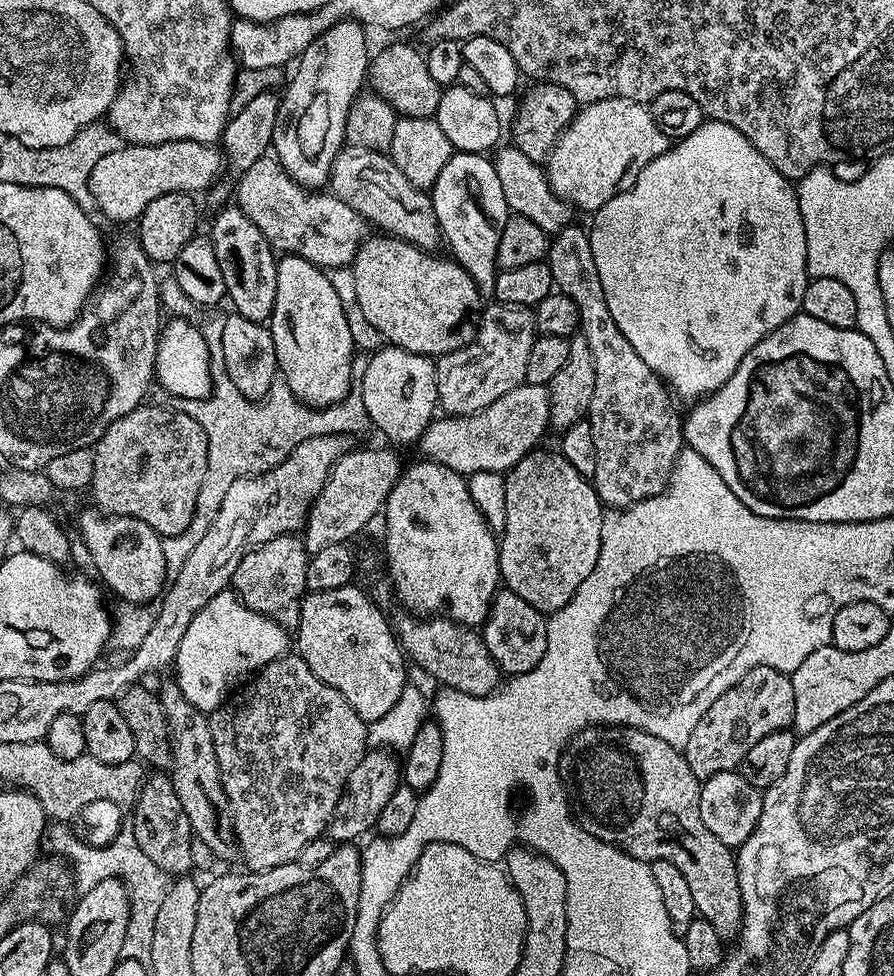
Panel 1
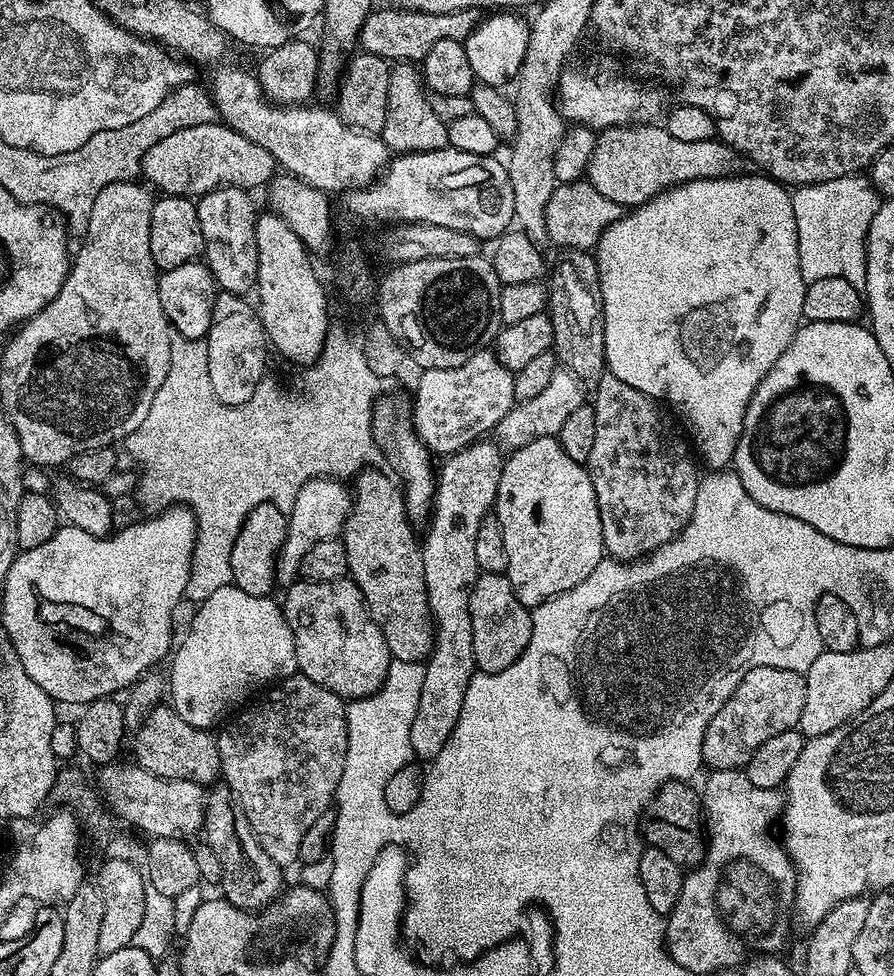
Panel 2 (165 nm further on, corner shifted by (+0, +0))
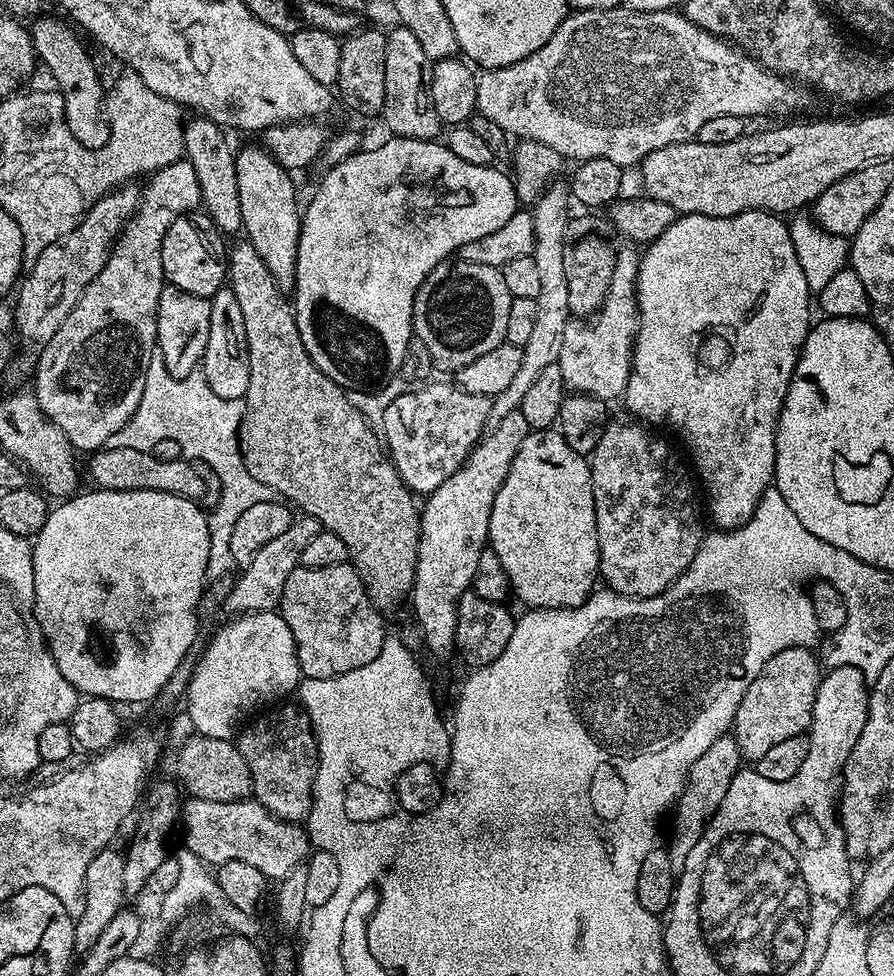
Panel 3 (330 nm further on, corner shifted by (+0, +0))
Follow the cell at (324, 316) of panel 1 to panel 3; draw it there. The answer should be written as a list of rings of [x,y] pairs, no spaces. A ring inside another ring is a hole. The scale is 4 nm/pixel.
[[[263,146],[239,149],[236,152],[236,173],[238,174],[238,202],[242,202],[242,229],[247,243],[258,250],[266,270],[282,290],[288,290],[296,283],[296,259],[302,204],[296,201],[293,177]]]

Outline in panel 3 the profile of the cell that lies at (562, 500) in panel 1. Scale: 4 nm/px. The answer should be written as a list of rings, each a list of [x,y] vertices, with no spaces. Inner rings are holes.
[[[532,430],[529,431],[526,442],[518,446],[518,454],[514,454],[514,462],[494,498],[494,506],[490,510],[490,530],[488,531],[488,543],[498,554],[498,562],[502,562],[502,570],[506,570],[508,581],[512,584],[512,592],[522,603],[533,608],[573,608],[586,598],[591,596],[598,584],[600,571],[600,551],[598,550],[598,526],[596,525],[596,511],[594,510],[594,490],[592,489],[592,469],[589,461],[579,456],[562,438],[558,430]]]

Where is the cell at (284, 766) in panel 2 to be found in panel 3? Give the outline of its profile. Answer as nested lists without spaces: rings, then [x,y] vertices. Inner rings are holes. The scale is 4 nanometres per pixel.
[[[284,706],[273,707],[245,723],[234,743],[248,763],[254,799],[279,819],[304,822],[311,812],[312,791],[319,768],[315,730],[302,707],[280,707]]]

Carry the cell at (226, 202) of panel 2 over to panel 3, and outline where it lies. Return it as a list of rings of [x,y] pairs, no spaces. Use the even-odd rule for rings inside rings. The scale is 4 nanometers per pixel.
[[[196,114],[184,125],[184,151],[186,159],[193,164],[201,191],[200,203],[203,211],[214,222],[221,234],[239,233],[242,222],[242,202],[238,202],[238,174],[236,152],[228,145],[225,129],[205,116]]]

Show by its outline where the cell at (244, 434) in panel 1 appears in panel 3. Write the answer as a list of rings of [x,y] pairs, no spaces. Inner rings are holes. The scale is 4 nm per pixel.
[[[153,358],[146,370],[144,397],[138,410],[132,415],[130,430],[122,436],[129,448],[155,449],[163,440],[173,440],[183,455],[193,462],[205,464],[218,478],[220,500],[208,516],[210,530],[210,558],[208,559],[209,581],[233,571],[236,559],[229,552],[228,535],[242,510],[250,510],[254,502],[273,499],[274,493],[262,482],[258,482],[246,470],[240,453],[240,420],[244,417],[244,406],[239,400],[218,398],[199,371],[191,372],[186,378],[174,378],[166,370],[163,360]]]

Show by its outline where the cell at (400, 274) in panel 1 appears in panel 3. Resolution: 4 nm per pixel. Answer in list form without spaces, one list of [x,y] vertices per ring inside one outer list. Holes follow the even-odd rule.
[[[456,258],[430,270],[430,274],[424,277],[422,286],[418,286],[416,291],[412,330],[415,339],[424,343],[423,351],[432,360],[433,369],[440,371],[441,368],[444,372],[455,374],[462,366],[474,362],[474,358],[482,358],[482,354],[494,350],[494,346],[505,343],[506,321],[510,318],[512,298],[501,269],[494,266],[478,266],[478,262]]]

